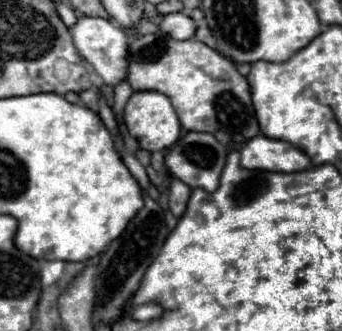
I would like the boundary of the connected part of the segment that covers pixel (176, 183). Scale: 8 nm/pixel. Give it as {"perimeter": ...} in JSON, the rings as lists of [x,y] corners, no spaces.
{"perimeter":[[[173,177],[171,179],[171,187],[169,187],[169,209],[171,209],[171,213],[175,217],[183,215],[189,195],[191,195],[191,187],[187,187],[183,181]]]}

